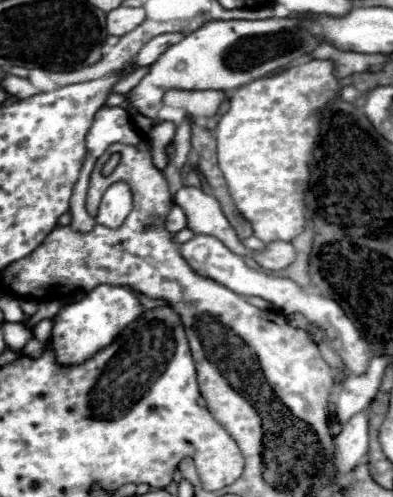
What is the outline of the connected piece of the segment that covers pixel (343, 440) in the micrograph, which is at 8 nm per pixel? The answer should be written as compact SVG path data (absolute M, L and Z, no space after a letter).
M357 412L341 430L339 436L335 436L335 466L339 476L351 472L357 464L361 464L367 458L369 452L369 414Z

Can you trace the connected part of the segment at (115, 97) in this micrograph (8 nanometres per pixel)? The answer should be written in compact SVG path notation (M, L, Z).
M109 94L109 98L105 100L105 106L109 106L109 108L121 106L123 110L129 110L129 114L137 114L137 108L123 94Z

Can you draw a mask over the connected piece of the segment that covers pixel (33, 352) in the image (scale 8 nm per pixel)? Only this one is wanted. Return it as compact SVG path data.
M32 338L24 347L23 354L31 358L38 358L45 351L46 347L37 341L35 338Z

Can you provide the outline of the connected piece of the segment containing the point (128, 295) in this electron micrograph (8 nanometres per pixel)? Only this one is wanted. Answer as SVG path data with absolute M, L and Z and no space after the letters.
M101 284L87 292L81 300L63 306L57 316L53 318L53 330L51 330L51 350L57 350L57 358L61 362L69 362L69 366L79 366L85 362L85 358L93 358L93 354L101 352L125 326L129 326L135 318L139 318L145 312L139 298L131 288L125 286L107 286Z

